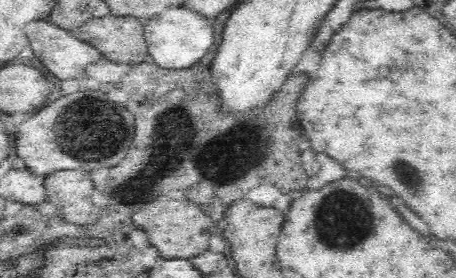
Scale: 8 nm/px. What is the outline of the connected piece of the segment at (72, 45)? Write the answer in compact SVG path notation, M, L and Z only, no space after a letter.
M35 21L35 23L27 23L25 27L27 31L27 37L29 38L30 47L34 51L34 55L37 55L39 61L43 61L43 65L57 77L57 79L77 79L83 70L87 67L87 64L97 63L101 60L102 53L87 45L85 41L79 41L70 34L68 30L65 30L58 25L51 25L47 21Z

